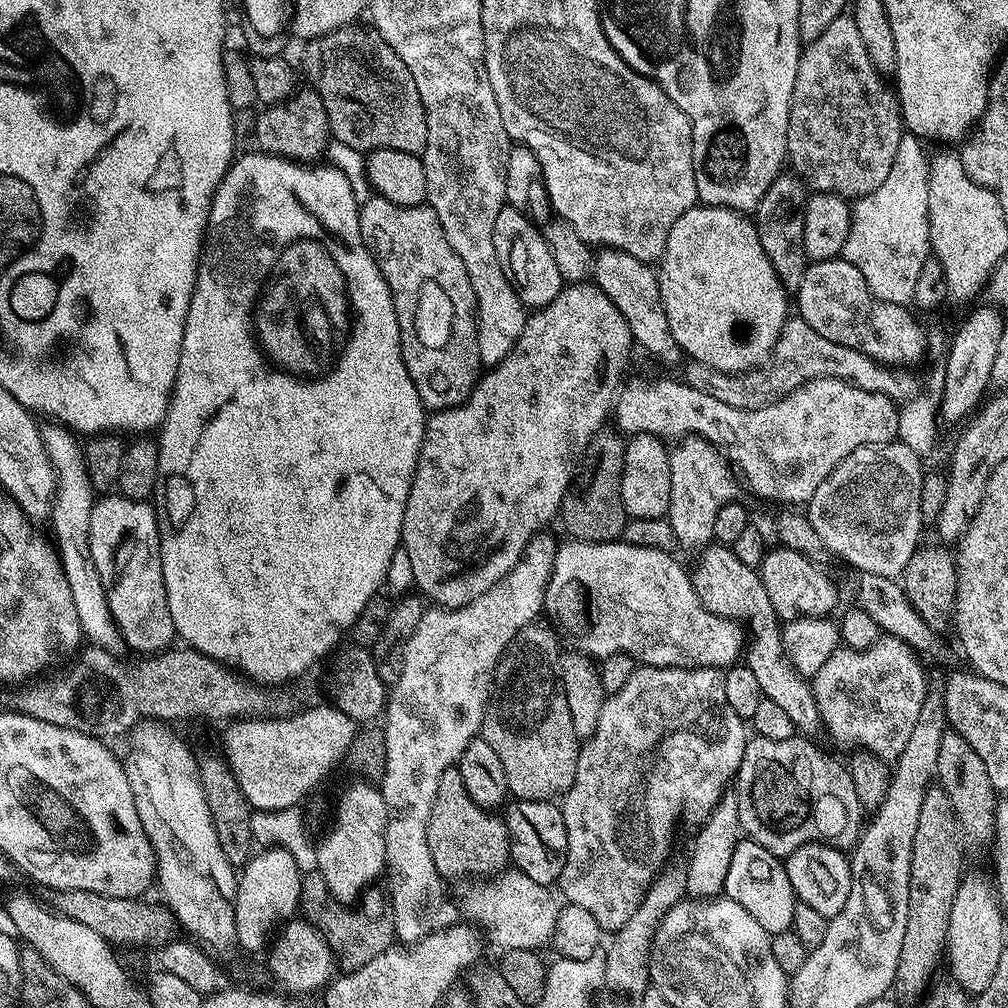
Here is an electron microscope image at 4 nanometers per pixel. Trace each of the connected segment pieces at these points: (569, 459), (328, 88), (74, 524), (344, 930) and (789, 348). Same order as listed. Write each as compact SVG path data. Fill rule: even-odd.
M572 282L561 288L558 298L550 302L546 307L533 311L525 319L524 329L518 338L518 342L506 354L502 363L489 367L487 371L477 380L472 388L472 394L463 404L456 404L452 408L442 408L433 411L427 417L424 430L424 441L418 454L416 473L410 486L410 498L406 498L406 514L402 518L402 534L400 542L410 554L410 567L414 569L415 587L433 605L441 608L461 608L478 594L486 594L494 582L506 578L510 570L514 570L516 563L522 558L526 546L532 541L532 537L543 533L544 528L553 519L557 519L560 503L568 493L568 486L576 475L576 465L580 457L584 455L586 446L592 441L596 433L605 427L604 419L609 419L610 409L614 404L614 397L621 387L620 375L628 364L628 355L634 349L634 341L630 334L630 326L626 326L626 318L610 302L610 298L602 289L596 287L592 282Z
M348 24L303 45L307 83L322 98L322 106L326 106L331 139L365 154L374 150L406 150L406 154L423 157L421 141L425 139L428 127L426 110L418 86L414 86L414 77L406 70L406 62L394 54L388 43L379 39L373 29L360 26ZM366 50L376 50L374 60L360 60L360 52ZM342 88L346 94L356 94L360 100L336 100L336 90L342 92ZM366 106L370 108L370 116L358 114L358 110Z
M59 422L45 423L42 433L52 469L56 472L56 496L52 500L50 517L53 532L51 535L60 557L60 568L66 574L66 586L70 586L70 594L74 598L74 610L78 614L80 631L89 645L123 657L126 645L110 614L106 590L102 590L102 578L98 578L98 570L90 554L90 510L94 503L94 489L86 474L81 441L77 433Z
M319 870L303 873L300 882L299 911L305 917L314 918L317 930L328 939L328 945L335 952L339 967L344 972L353 972L355 968L366 966L366 962L370 962L370 958L378 958L378 954L393 947L396 931L391 919L380 920L380 916L376 912L352 912L356 910L335 902L324 904L324 900L328 899L328 887L324 884Z
M790 318L785 322L772 351L772 359L759 368L751 368L749 372L719 372L695 362L687 366L689 368L682 376L691 388L718 398L718 402L726 402L726 406L741 408L743 412L765 408L768 404L778 402L786 394L798 390L806 382L818 378L845 380L862 390L882 394L894 402L915 400L922 392L922 380L912 373L915 371L897 371L858 350L850 350L850 346L838 346L830 342L830 338L822 338L818 330L810 330L808 323L799 318Z

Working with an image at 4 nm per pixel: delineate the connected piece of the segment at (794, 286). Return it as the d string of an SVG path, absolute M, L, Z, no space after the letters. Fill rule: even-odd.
M782 174L766 190L762 202L754 213L754 223L762 248L770 258L782 286L790 294L802 286L802 274L809 266L809 258L804 252L804 207L810 192L803 180L795 174Z

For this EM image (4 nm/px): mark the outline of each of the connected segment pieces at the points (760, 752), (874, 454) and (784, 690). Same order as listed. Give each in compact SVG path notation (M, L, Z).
M800 734L788 740L761 736L749 739L734 777L743 835L781 858L803 844L817 842L851 850L862 831L862 807L845 765L824 752L816 752L812 743Z
M899 442L891 444L863 444L842 461L828 475L826 482L814 490L814 498L806 505L806 515L818 534L821 545L829 548L840 560L845 560L857 573L899 577L910 558L921 547L920 527L925 527L922 518L924 497L924 468L922 458Z
M719 542L709 544L699 556L696 569L691 569L690 575L700 604L706 606L710 614L718 614L746 626L750 635L746 640L742 660L750 670L754 670L754 679L758 681L761 697L776 703L790 717L790 722L794 722L797 733L808 738L815 737L815 732L819 733L822 725L811 683L792 664L791 658L784 651L782 621L774 606L770 606L770 598L766 595L766 586L762 586L759 571L746 566L732 552L731 547Z

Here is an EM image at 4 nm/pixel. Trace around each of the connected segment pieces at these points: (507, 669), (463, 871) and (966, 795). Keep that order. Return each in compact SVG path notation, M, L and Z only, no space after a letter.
M543 623L527 624L514 634L496 665L488 705L480 723L479 735L490 742L502 761L509 793L516 800L555 801L570 790L578 770L582 742L574 734L570 706L566 706L560 681L562 648L556 645L557 629Z
M459 767L447 768L438 781L438 794L434 794L434 806L430 810L428 823L428 841L430 842L430 858L434 858L434 866L445 881L464 880L467 876L491 878L507 869L510 864L508 855L508 825L503 815L495 811L480 808L470 794L466 794L466 786L462 786L462 774Z
M947 731L942 738L942 746L938 746L938 766L936 775L941 787L946 790L954 812L960 819L960 828L965 837L976 844L984 844L996 834L996 801L998 793L990 786L990 777L986 774L986 762L978 758L974 746L962 738L962 734Z

